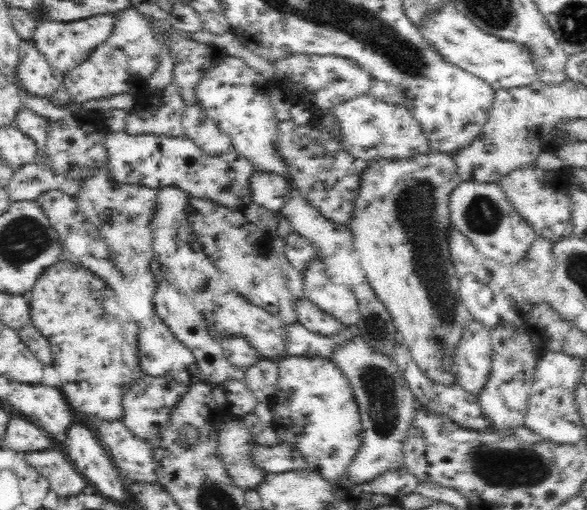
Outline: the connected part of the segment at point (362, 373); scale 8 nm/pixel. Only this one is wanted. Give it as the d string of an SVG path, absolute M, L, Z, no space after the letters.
M359 335L338 346L330 359L350 383L362 419L360 449L356 459L348 465L348 480L356 484L364 483L376 479L389 469L405 467L403 441L416 417L418 402L398 364L392 357L372 350L368 342Z

